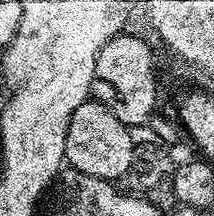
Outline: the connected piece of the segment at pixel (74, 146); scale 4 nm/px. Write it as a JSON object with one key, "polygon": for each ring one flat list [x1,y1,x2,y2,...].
{"polygon":[[90,100,79,104,67,128,65,161,70,167,87,176,121,180,131,167,135,147,131,142,129,127,124,126,102,102]]}

